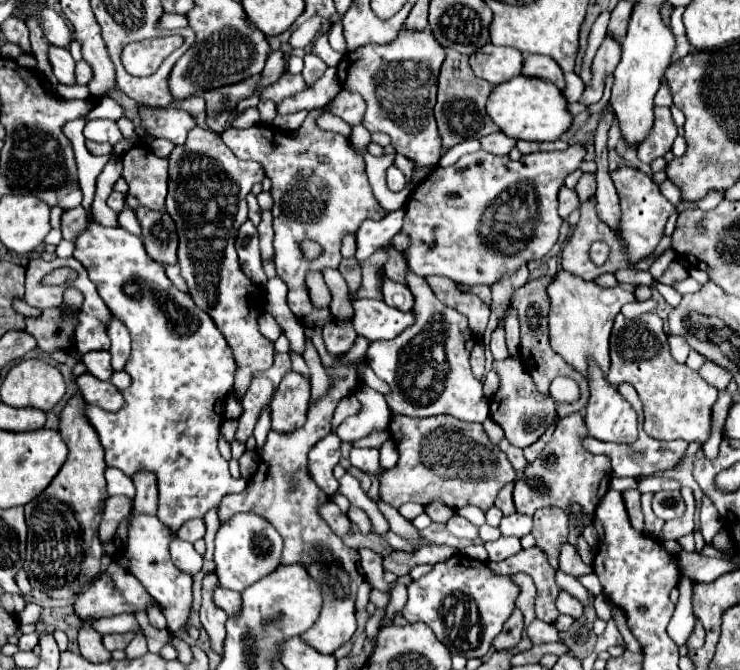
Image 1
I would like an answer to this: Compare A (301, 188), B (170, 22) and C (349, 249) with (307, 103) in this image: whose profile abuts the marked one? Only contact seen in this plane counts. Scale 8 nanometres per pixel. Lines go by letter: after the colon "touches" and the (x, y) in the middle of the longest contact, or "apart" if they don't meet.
A: touches (320, 107)
B: apart
C: apart

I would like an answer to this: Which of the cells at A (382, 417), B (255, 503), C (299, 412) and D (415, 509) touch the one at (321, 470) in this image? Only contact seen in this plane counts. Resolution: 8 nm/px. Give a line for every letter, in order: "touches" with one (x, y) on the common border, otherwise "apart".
A: touches (337, 436)
B: touches (308, 469)
C: apart
D: apart

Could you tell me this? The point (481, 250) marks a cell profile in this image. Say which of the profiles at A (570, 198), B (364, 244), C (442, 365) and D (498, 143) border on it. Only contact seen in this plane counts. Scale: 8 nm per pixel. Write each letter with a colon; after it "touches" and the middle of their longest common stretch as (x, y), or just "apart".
A: touches (557, 204)
B: touches (403, 218)
C: touches (416, 273)
D: touches (493, 152)

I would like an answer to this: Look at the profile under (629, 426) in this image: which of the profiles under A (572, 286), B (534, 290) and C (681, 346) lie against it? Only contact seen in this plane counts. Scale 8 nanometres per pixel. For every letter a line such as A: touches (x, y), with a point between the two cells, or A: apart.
A: touches (597, 365)
B: touches (588, 391)
C: apart

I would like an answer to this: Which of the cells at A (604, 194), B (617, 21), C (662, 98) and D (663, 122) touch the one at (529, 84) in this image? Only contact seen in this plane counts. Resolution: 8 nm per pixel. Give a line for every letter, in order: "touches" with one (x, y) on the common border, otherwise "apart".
A: apart
B: apart
C: apart
D: apart

